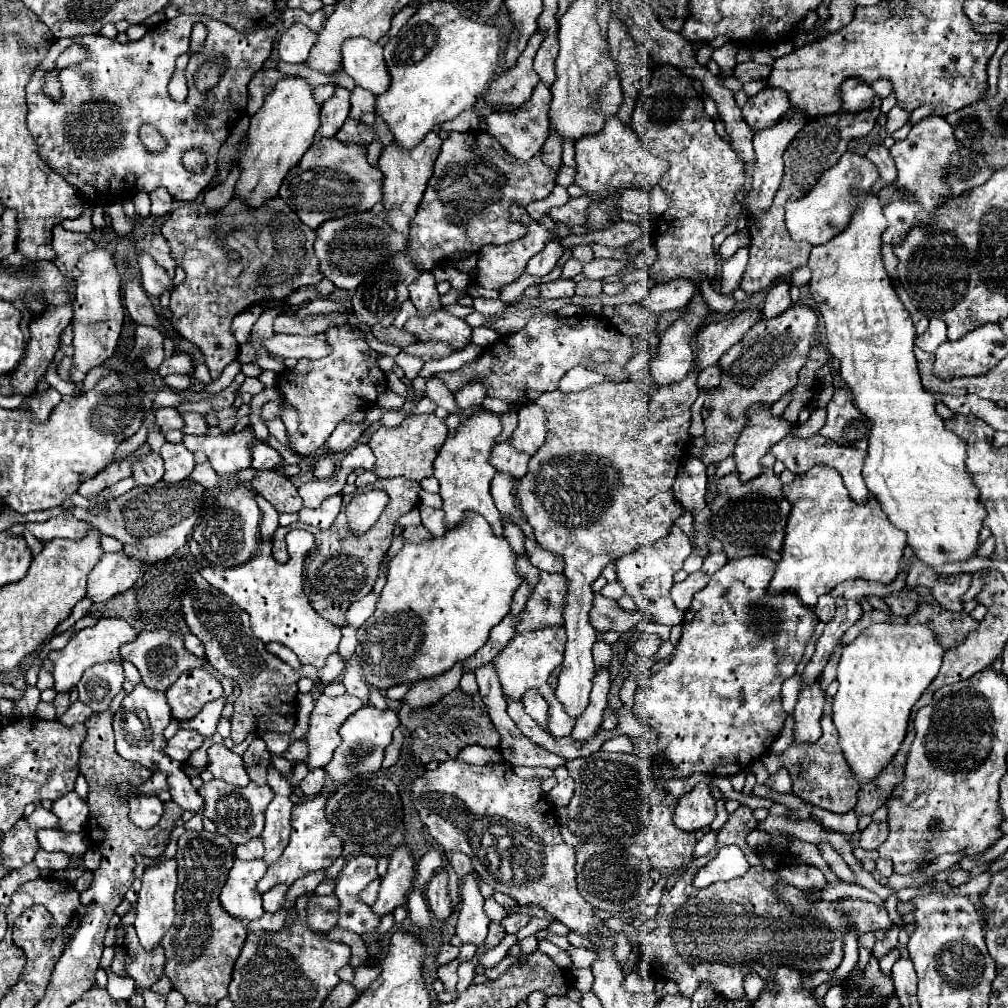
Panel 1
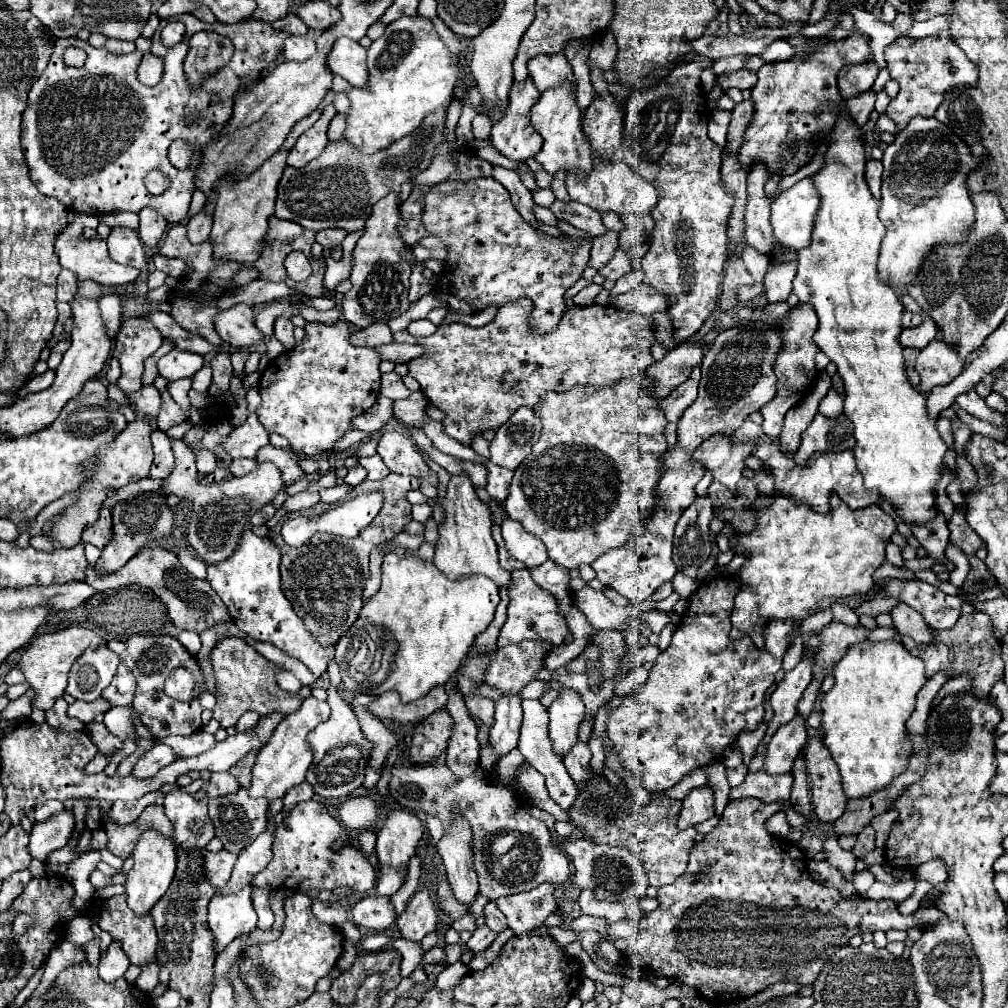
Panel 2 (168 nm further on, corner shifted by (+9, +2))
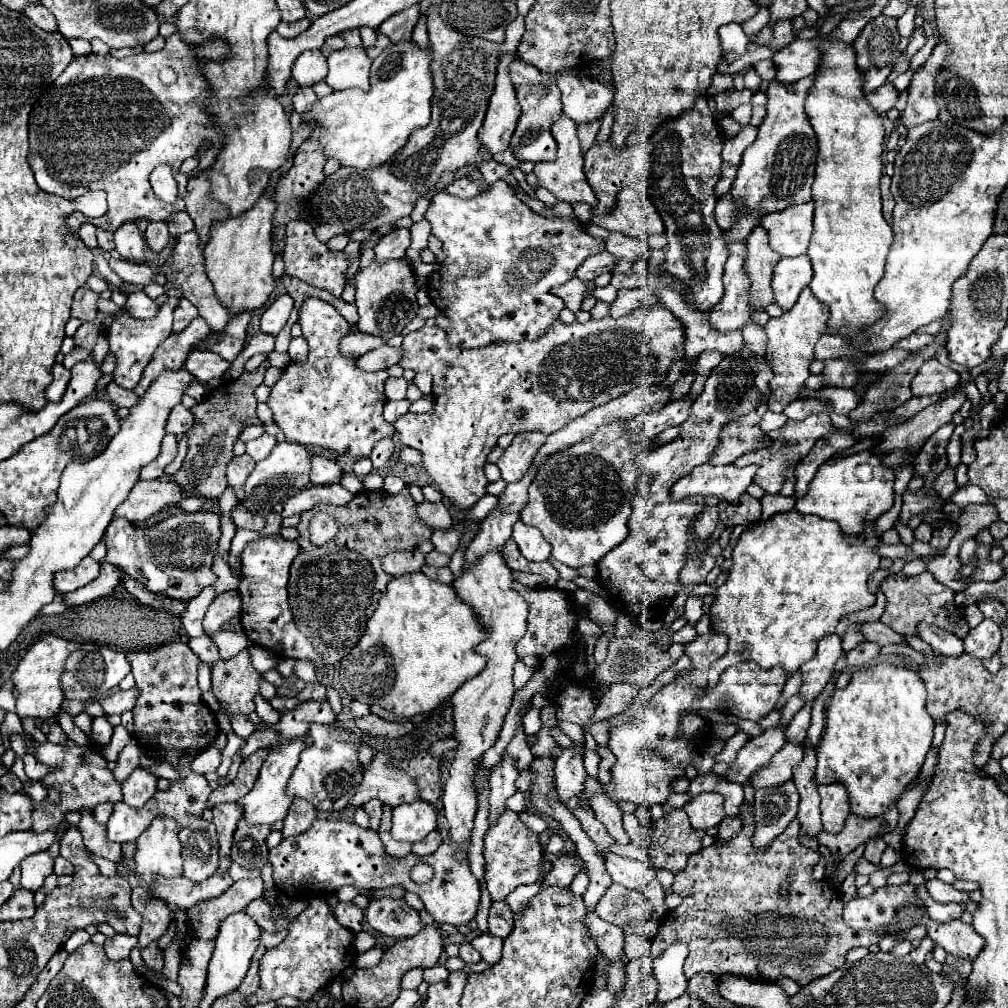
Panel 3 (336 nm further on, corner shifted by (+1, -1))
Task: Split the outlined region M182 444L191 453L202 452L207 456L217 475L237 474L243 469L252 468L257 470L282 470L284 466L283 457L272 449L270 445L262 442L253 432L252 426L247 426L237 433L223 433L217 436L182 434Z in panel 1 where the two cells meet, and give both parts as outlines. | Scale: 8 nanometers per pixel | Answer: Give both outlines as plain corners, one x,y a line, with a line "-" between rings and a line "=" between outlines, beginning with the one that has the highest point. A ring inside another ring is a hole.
252,426
237,433
217,436
182,434
182,444
191,453
202,452
207,456
217,475
237,474
251,467
251,448
260,443
=
262,441
255,443
255,446
251,448
251,456
251,468
253,469
281,471
284,466
280,453

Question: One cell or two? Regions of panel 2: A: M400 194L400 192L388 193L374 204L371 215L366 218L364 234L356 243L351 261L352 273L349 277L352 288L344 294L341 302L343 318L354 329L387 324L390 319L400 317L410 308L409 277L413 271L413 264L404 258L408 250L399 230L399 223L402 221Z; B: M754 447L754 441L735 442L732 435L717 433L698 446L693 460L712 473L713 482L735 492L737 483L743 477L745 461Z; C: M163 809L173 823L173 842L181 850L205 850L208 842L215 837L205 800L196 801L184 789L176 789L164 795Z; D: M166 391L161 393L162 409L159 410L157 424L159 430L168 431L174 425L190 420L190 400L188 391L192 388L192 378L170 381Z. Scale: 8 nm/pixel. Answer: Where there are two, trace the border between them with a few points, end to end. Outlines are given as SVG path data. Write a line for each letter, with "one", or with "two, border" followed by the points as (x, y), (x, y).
A: one
B: one
C: one
D: two, border (168, 390), (167, 392), (184, 412), (184, 420)

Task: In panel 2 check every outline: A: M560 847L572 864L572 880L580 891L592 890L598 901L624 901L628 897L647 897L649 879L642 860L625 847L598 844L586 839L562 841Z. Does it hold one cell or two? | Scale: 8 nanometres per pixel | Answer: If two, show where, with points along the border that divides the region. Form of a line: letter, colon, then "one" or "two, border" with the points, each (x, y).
A: one

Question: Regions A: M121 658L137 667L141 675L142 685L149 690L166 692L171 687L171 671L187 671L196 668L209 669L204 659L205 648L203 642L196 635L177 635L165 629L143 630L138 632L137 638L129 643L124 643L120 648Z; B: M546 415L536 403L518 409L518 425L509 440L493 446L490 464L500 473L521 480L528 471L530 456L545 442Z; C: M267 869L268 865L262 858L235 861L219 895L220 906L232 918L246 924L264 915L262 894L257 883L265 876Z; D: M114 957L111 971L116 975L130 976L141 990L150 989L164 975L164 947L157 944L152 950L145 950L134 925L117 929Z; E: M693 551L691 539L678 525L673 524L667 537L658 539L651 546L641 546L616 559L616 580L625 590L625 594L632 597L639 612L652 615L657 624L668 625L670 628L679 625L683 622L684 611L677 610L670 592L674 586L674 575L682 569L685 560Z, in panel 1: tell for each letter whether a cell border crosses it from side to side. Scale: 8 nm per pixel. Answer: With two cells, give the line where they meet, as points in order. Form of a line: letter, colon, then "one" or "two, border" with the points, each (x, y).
A: two, border (183, 637), (183, 645), (195, 655), (203, 658)
B: two, border (509, 439), (509, 442), (517, 450), (530, 455)
C: one
D: one
E: one

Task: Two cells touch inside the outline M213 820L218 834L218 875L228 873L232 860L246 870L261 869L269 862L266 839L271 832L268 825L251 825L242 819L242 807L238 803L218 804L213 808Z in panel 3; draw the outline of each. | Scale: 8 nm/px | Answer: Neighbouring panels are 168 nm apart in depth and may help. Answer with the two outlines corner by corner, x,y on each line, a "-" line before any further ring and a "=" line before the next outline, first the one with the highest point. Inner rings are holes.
238,803
218,804
213,808
213,820
218,834
218,875
228,873
231,860
231,848
233,846
233,835
238,822
242,818
242,807
=
241,818
233,835
231,860
246,870
263,868
269,862
266,839
270,832
268,825
251,825

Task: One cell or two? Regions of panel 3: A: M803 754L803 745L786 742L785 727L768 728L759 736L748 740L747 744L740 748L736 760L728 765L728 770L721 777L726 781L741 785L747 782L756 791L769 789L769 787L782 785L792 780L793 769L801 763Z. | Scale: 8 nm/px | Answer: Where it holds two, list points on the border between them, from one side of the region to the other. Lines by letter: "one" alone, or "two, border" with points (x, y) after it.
A: two, border (786, 742), (766, 763), (747, 781)

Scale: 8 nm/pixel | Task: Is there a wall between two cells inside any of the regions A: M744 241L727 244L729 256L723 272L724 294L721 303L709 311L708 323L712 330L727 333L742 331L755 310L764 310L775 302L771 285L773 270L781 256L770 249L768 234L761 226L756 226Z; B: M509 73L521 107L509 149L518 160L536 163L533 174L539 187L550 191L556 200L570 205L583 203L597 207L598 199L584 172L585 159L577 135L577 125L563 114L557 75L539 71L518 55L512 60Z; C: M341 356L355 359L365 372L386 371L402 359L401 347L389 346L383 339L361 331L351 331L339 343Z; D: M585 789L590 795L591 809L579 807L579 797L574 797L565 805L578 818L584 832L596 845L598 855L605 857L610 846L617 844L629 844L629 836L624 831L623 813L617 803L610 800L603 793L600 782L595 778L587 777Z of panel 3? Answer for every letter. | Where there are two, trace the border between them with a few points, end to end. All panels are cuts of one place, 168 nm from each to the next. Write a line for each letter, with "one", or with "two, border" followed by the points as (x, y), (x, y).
A: two, border (745, 242), (746, 254), (743, 267), (748, 278), (747, 304), (753, 310)
B: two, border (562, 112), (550, 129), (556, 142), (555, 158), (551, 161), (538, 161), (536, 163)
C: two, border (385, 343), (366, 351), (355, 359)
D: two, border (592, 809), (595, 818), (615, 841)

